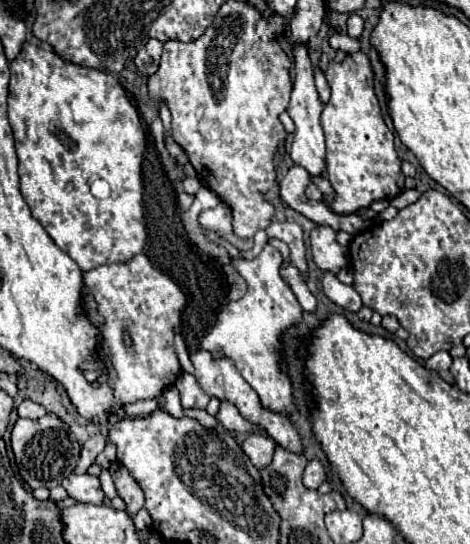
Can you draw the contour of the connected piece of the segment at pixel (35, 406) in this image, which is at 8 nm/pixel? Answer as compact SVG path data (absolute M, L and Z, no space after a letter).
M25 399L25 401L17 407L17 413L19 413L19 417L27 417L27 419L41 419L47 411L45 411L39 403L35 403L35 401L31 401L31 399Z

